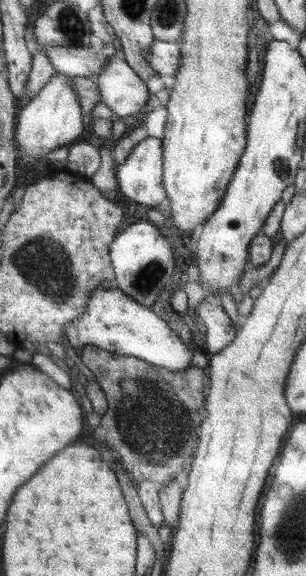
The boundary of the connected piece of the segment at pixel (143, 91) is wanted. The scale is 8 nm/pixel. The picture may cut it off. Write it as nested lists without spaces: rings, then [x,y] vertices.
[[[112,55],[108,63],[110,65],[104,67],[104,73],[98,75],[102,103],[120,119],[138,115],[152,93],[150,87],[126,59]]]

